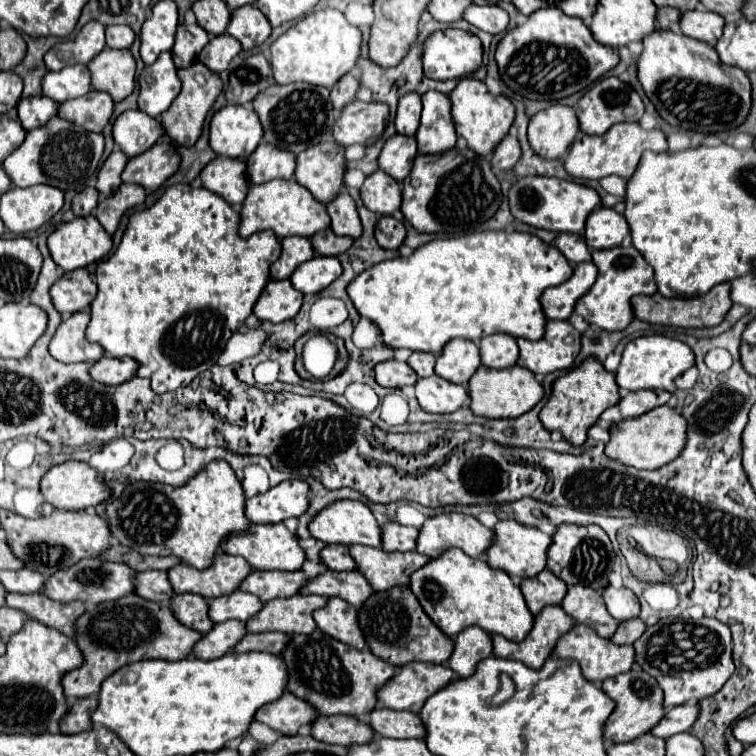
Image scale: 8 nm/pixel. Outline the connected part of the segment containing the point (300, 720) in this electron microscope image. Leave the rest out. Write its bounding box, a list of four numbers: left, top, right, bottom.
[254,693,318,735]

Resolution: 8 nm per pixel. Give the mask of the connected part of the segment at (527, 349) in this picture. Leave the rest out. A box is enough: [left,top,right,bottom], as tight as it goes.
[518,321,582,375]

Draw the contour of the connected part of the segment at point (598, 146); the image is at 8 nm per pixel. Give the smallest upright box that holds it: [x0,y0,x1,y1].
[564,123,668,179]

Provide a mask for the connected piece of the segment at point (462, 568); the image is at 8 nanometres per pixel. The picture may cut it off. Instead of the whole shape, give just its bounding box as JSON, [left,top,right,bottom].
[410,549,534,643]

